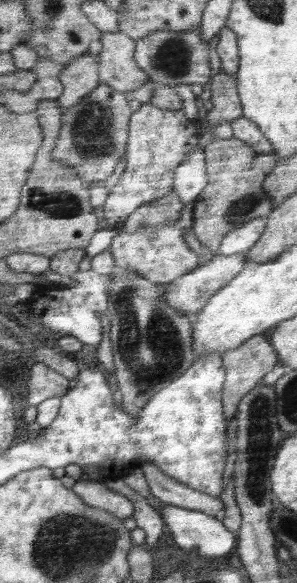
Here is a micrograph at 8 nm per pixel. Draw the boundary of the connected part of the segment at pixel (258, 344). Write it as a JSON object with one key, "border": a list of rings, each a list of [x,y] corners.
{"border":[[[269,333],[248,338],[234,351],[223,353],[226,368],[226,385],[223,402],[228,417],[228,425],[238,409],[240,399],[279,362],[279,356],[268,340]]]}

